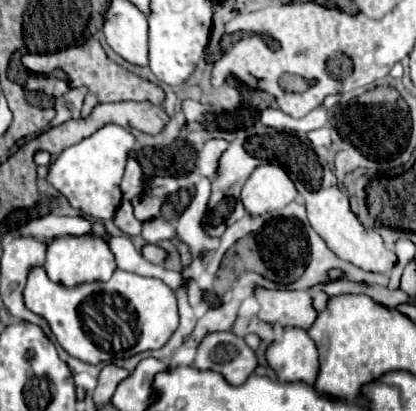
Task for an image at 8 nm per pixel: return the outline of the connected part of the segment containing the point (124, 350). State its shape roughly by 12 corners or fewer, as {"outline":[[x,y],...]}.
{"outline":[[33,268],[25,306],[87,364],[163,348],[175,292],[117,270],[67,288]]}

